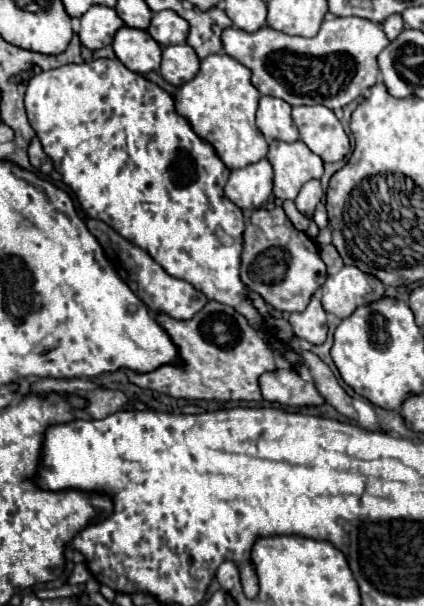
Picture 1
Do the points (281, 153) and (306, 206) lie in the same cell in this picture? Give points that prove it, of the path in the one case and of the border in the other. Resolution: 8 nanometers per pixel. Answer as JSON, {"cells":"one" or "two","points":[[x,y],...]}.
{"cells":"two","points":[[294,201],[295,198],[297,198],[297,196],[299,195],[301,188],[307,182],[309,182],[309,180],[319,179]]}

